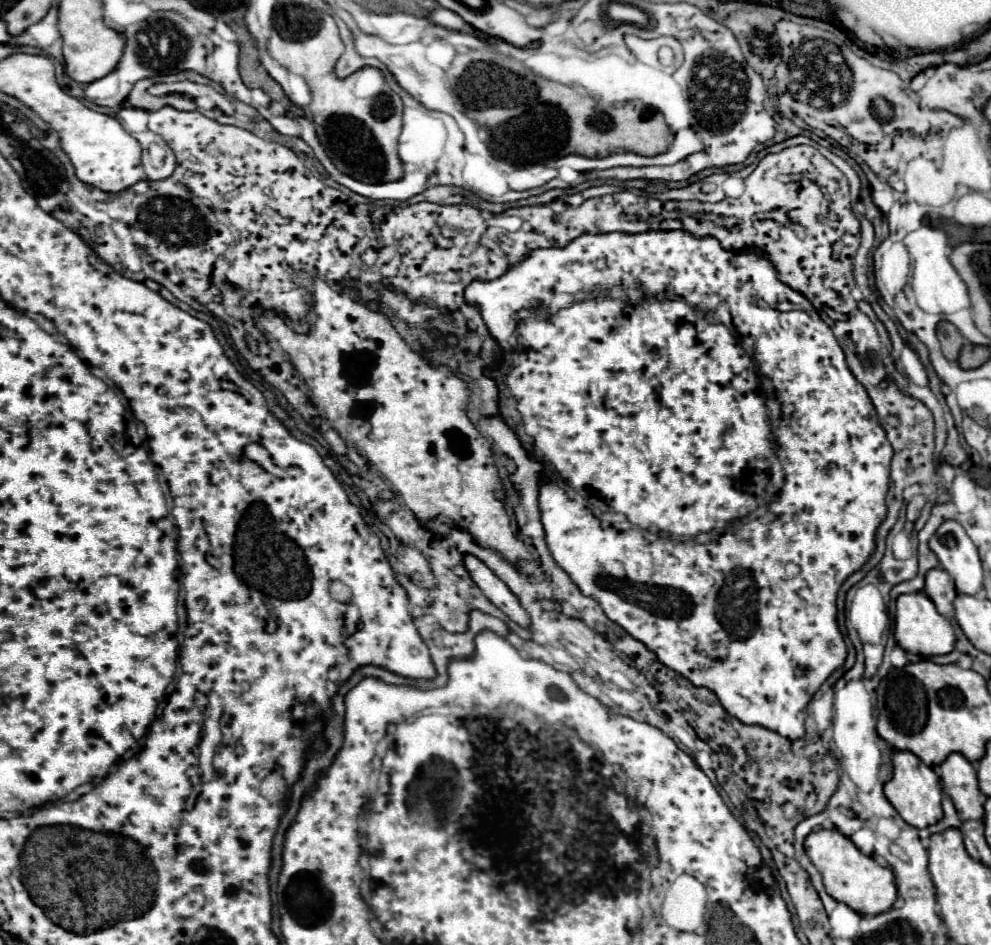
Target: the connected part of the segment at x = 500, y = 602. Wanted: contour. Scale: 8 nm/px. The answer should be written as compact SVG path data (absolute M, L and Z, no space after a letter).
M464 555L462 557L464 567L470 575L470 579L480 587L480 591L500 609L504 611L514 623L520 627L528 627L530 619L528 613L522 609L522 605L516 601L516 595L474 555Z

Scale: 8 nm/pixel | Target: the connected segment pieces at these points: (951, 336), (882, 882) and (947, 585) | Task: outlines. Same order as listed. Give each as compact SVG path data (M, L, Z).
M942 321L938 325L938 331L942 331L942 333L938 333L938 339L940 339L940 345L942 345L944 357L948 357L948 361L956 361L962 345L964 345L962 333L948 321Z
M820 829L812 831L806 837L806 853L814 867L820 871L826 893L840 903L846 903L850 909L862 915L878 915L892 907L896 901L896 883L894 873L888 867L878 865L872 857L860 853L856 845L838 831Z
M936 567L936 569L926 573L926 587L924 587L924 591L934 601L936 609L942 615L946 615L946 617L954 615L952 601L956 597L956 587L954 587L952 577L942 567Z

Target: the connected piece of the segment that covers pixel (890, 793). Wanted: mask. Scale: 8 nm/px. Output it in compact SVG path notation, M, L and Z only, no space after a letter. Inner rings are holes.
M896 751L892 755L892 763L894 763L894 775L884 785L884 797L894 805L898 815L906 823L910 823L910 825L914 825L918 829L934 825L936 821L940 821L942 819L940 777L910 751Z

